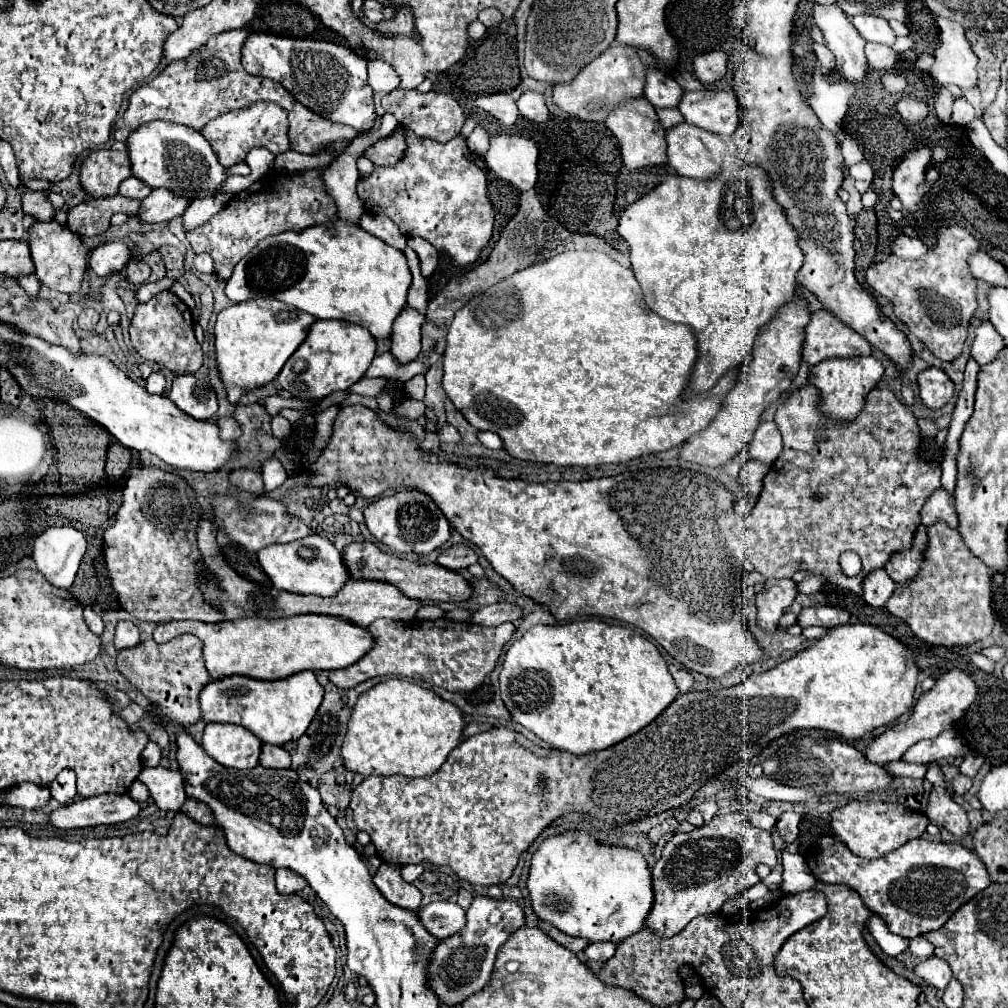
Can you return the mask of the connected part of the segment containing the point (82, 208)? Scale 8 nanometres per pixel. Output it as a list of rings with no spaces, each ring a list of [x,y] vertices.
[[[113,195],[105,199],[89,199],[69,209],[67,213],[67,227],[75,229],[77,235],[99,235],[107,231],[111,225],[113,213],[135,215],[139,209],[137,199],[125,199],[123,195]]]

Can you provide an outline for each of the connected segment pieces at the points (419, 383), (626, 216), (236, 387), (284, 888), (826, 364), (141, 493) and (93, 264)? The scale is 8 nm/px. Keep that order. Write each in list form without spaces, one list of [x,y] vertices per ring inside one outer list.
[[[417,375],[411,381],[407,381],[405,383],[405,391],[409,393],[411,399],[423,399],[423,393],[425,393],[425,379],[423,379],[423,375]]]
[[[731,157],[731,161],[733,161],[731,169],[725,169],[725,171],[721,171],[719,175],[715,175],[715,177],[711,177],[707,181],[705,179],[693,179],[693,177],[681,177],[677,173],[667,173],[663,177],[663,181],[653,191],[649,191],[647,195],[637,199],[633,205],[629,205],[623,211],[623,215],[619,217],[619,225],[617,225],[619,235],[631,247],[633,271],[635,271],[635,277],[639,281],[641,289],[643,289],[647,305],[657,315],[661,315],[663,319],[669,319],[673,323],[691,325],[695,335],[697,335],[697,341],[699,341],[699,359],[697,359],[695,371],[691,375],[689,393],[701,393],[701,391],[711,389],[729,369],[741,365],[743,357],[753,353],[753,341],[755,341],[755,337],[759,333],[759,327],[769,323],[769,319],[775,315],[775,311],[793,297],[795,287],[797,287],[797,279],[795,277],[797,277],[797,271],[803,265],[803,251],[799,247],[797,229],[793,225],[789,225],[789,221],[785,217],[785,209],[781,205],[777,205],[777,201],[773,197],[773,181],[767,177],[767,171],[763,167],[759,167],[759,165],[747,165],[747,163],[739,165],[737,157]]]
[[[271,297],[223,309],[215,323],[215,361],[219,377],[227,389],[227,399],[239,403],[243,393],[271,383],[283,369],[285,361],[301,345],[313,321],[313,315]]]
[[[277,869],[275,871],[275,881],[277,881],[277,891],[279,893],[295,893],[301,891],[307,883],[301,875],[293,873],[291,869]]]
[[[831,357],[809,367],[809,383],[821,393],[821,411],[833,419],[851,419],[861,411],[865,395],[875,389],[883,375],[883,363],[875,357]]]
[[[153,465],[139,467],[129,475],[115,523],[107,527],[103,535],[103,553],[111,585],[125,611],[149,623],[167,623],[173,619],[223,621],[223,617],[203,601],[195,583],[197,575],[209,575],[209,571],[197,567],[201,557],[197,551],[199,521],[201,513],[195,507],[195,491],[183,477],[169,475]]]
[[[119,241],[117,243],[105,243],[105,245],[99,245],[91,251],[89,269],[97,277],[107,279],[109,275],[121,271],[129,259],[131,259],[131,251],[127,249],[125,243],[119,243]]]

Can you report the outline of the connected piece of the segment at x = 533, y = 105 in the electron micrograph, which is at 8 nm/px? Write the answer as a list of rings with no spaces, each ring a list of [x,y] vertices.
[[[525,91],[521,95],[521,99],[517,101],[517,107],[521,111],[523,117],[527,117],[529,121],[535,123],[545,123],[549,121],[549,109],[545,105],[545,97],[541,93],[533,93],[533,91]]]

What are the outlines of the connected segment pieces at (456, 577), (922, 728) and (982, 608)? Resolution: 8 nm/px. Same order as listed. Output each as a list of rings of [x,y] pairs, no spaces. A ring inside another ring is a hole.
[[[355,541],[345,547],[343,551],[345,565],[351,573],[351,579],[377,579],[377,581],[387,581],[395,587],[399,587],[407,597],[421,599],[425,603],[441,603],[441,601],[453,601],[461,603],[467,601],[473,595],[473,587],[467,583],[467,579],[461,573],[449,571],[441,565],[423,565],[423,563],[413,563],[407,559],[399,559],[395,555],[379,551],[373,543],[369,541]]]
[[[951,669],[949,673],[945,673],[943,677],[937,679],[935,687],[927,693],[919,695],[919,701],[913,707],[913,715],[909,717],[909,721],[905,723],[897,723],[887,727],[885,733],[881,733],[865,751],[867,761],[871,763],[889,763],[895,759],[901,759],[903,753],[915,745],[921,739],[933,739],[939,733],[947,731],[953,727],[953,723],[963,715],[963,711],[975,701],[977,695],[977,683],[963,671],[959,669]]]
[[[937,521],[929,527],[929,549],[919,575],[909,587],[893,591],[887,609],[903,619],[919,639],[951,647],[985,639],[993,631],[995,611],[991,597],[989,567],[969,551],[957,529],[949,529],[943,521]]]

